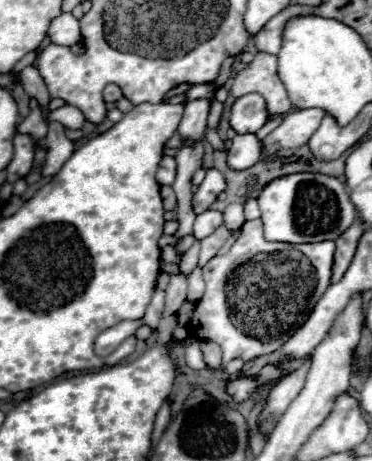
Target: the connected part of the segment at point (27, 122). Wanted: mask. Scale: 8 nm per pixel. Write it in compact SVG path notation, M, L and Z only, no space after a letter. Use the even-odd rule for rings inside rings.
M35 98L29 100L29 114L27 114L27 118L19 124L17 130L19 130L21 134L29 134L33 140L39 140L39 138L43 138L43 136L47 134L47 122L45 122L45 118L43 118L43 114L41 114L39 104L37 104Z

